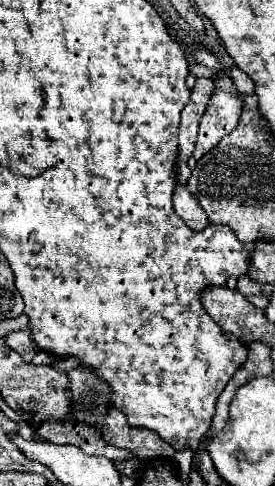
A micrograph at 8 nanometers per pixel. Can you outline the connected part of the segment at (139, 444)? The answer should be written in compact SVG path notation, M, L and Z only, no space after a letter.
M116 407L108 409L108 415L102 421L96 421L94 427L100 431L106 443L132 451L134 457L140 461L146 459L174 459L174 449L160 441L150 429L132 429L126 425L124 413L120 413Z

